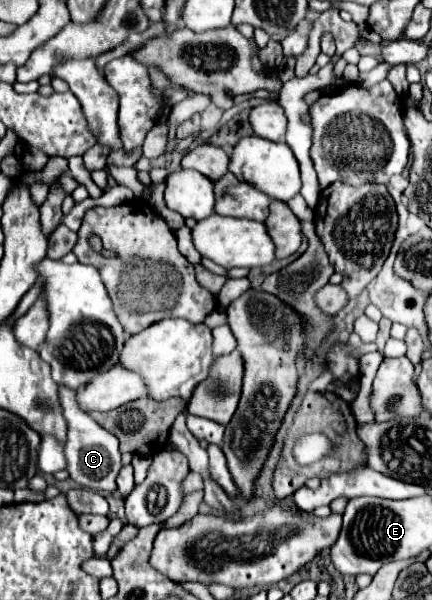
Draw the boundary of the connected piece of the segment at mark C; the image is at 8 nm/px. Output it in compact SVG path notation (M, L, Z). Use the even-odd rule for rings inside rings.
M59 387L59 397L63 403L65 419L69 423L69 435L65 443L65 457L67 457L67 473L69 477L79 485L95 491L105 491L105 493L115 493L117 491L117 473L121 469L121 453L119 453L119 441L115 435L107 433L91 415L85 411L79 411L75 403L75 391L67 387Z

